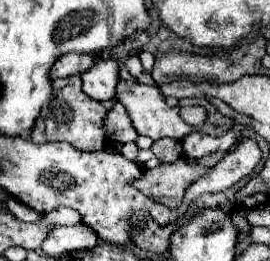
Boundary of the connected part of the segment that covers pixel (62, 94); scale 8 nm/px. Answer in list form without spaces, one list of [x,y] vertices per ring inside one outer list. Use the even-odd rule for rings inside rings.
[[[67,77],[67,85],[61,87],[55,93],[55,105],[51,105],[49,109],[43,109],[35,121],[35,129],[31,129],[29,137],[35,143],[47,143],[47,141],[67,141],[71,145],[77,145],[77,149],[83,151],[99,151],[105,147],[107,137],[105,137],[105,129],[103,129],[103,117],[105,117],[107,109],[87,97],[81,91],[81,77]]]

